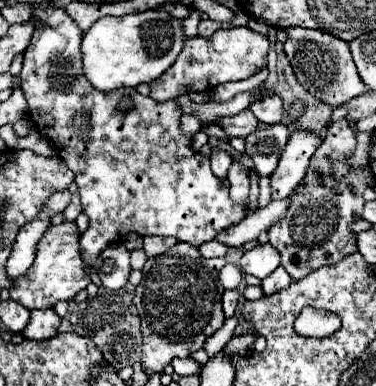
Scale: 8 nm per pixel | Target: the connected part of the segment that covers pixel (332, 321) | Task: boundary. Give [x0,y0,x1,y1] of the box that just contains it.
[293,307,341,337]

